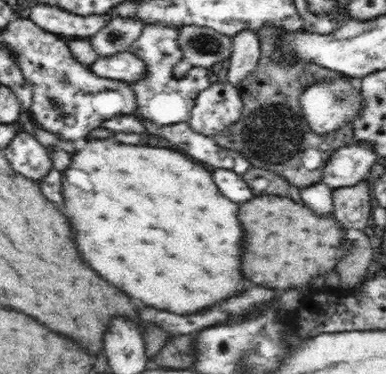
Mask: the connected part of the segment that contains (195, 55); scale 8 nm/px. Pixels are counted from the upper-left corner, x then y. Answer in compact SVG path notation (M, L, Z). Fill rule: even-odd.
M186 25L177 30L177 47L182 53L182 60L176 64L179 73L201 67L215 71L231 56L231 37L218 34L211 28Z

